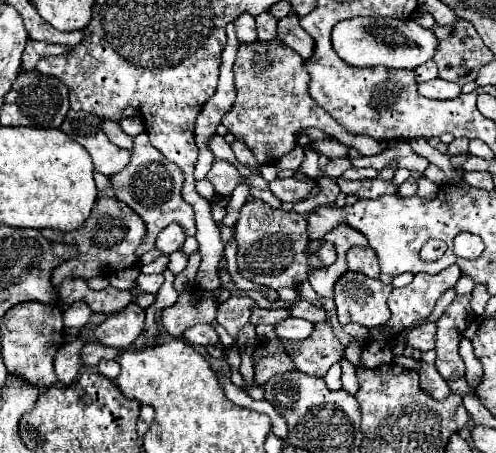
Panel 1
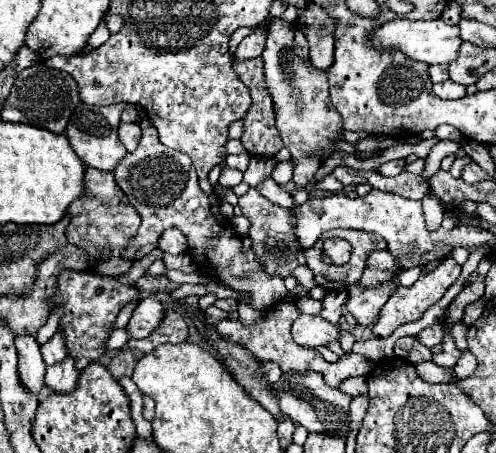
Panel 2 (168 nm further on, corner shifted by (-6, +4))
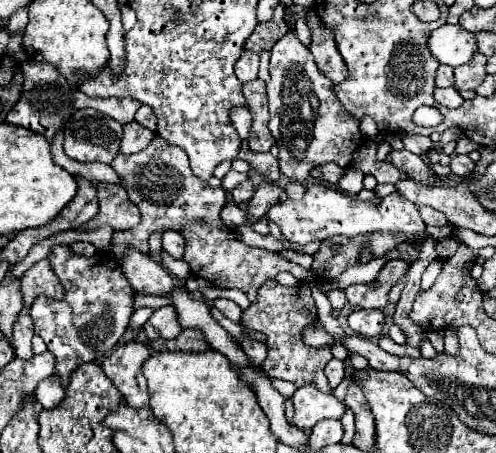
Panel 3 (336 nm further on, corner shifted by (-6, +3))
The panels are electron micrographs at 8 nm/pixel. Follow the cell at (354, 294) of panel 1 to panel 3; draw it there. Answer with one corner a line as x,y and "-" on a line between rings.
355,310
349,318
349,326
353,332
357,332
359,336
371,338
371,336
379,336
381,328
383,328
383,312
381,310

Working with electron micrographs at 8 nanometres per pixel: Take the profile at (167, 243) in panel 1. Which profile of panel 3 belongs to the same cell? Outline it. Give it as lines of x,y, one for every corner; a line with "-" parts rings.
167,230
167,232
163,232
163,238
161,238
161,242
163,242
163,248
173,256
173,258
183,258
183,238
181,238
181,234
177,234
177,232
173,232
173,230

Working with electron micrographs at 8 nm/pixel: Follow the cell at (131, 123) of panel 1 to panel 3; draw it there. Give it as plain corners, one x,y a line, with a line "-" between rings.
81,92
73,94
73,106
75,108
95,108
111,118
115,118
119,124
129,124
133,122
135,112
139,110
139,102
129,100
129,98
89,98

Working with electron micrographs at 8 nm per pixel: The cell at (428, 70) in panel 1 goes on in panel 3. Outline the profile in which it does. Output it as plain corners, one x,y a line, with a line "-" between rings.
439,66
435,80
437,80
437,86
439,86
439,88
453,86
453,68
449,68
449,66

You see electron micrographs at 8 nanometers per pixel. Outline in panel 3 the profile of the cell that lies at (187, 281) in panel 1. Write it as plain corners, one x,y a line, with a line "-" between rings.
305,384
293,394
295,416
293,424
297,428
313,428
319,420
325,418
341,418
345,414
345,404
337,400
333,394
325,394
317,390
313,384

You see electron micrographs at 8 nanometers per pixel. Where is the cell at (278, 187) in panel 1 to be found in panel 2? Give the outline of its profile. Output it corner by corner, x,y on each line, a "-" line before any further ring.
273,19
273,25
269,27
267,35
267,45
261,57
265,69
265,83
275,105
275,123
285,147
291,153
291,161
295,163
293,183
297,187
305,187
323,163
321,151
335,151
333,143
341,139
343,121
337,109
331,105
325,71
315,69
307,59
301,59
293,53
293,33
295,27
291,23

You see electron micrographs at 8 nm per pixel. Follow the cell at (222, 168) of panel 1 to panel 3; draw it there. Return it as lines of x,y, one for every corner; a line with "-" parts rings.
229,170
229,172
223,176
221,186
223,186
225,190
233,190
235,186
239,186
239,184
241,184
241,182
245,182
245,180
247,180
247,174
241,174
241,172

